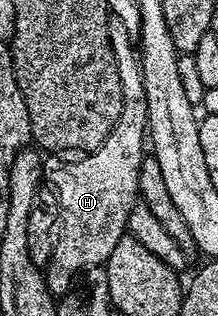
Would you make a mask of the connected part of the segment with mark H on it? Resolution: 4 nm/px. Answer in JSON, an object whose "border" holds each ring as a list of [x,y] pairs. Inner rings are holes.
{"border":[[[109,17],[108,31],[118,68],[118,80],[122,80],[122,116],[118,124],[99,148],[77,157],[80,158],[77,162],[59,162],[56,156],[43,159],[44,173],[47,181],[52,181],[50,186],[55,193],[56,203],[60,205],[52,258],[46,267],[48,290],[54,296],[69,293],[68,285],[75,274],[83,275],[92,266],[104,266],[107,263],[118,240],[126,237],[128,217],[138,202],[138,172],[146,157],[146,139],[149,137],[140,55],[122,20]]]}

